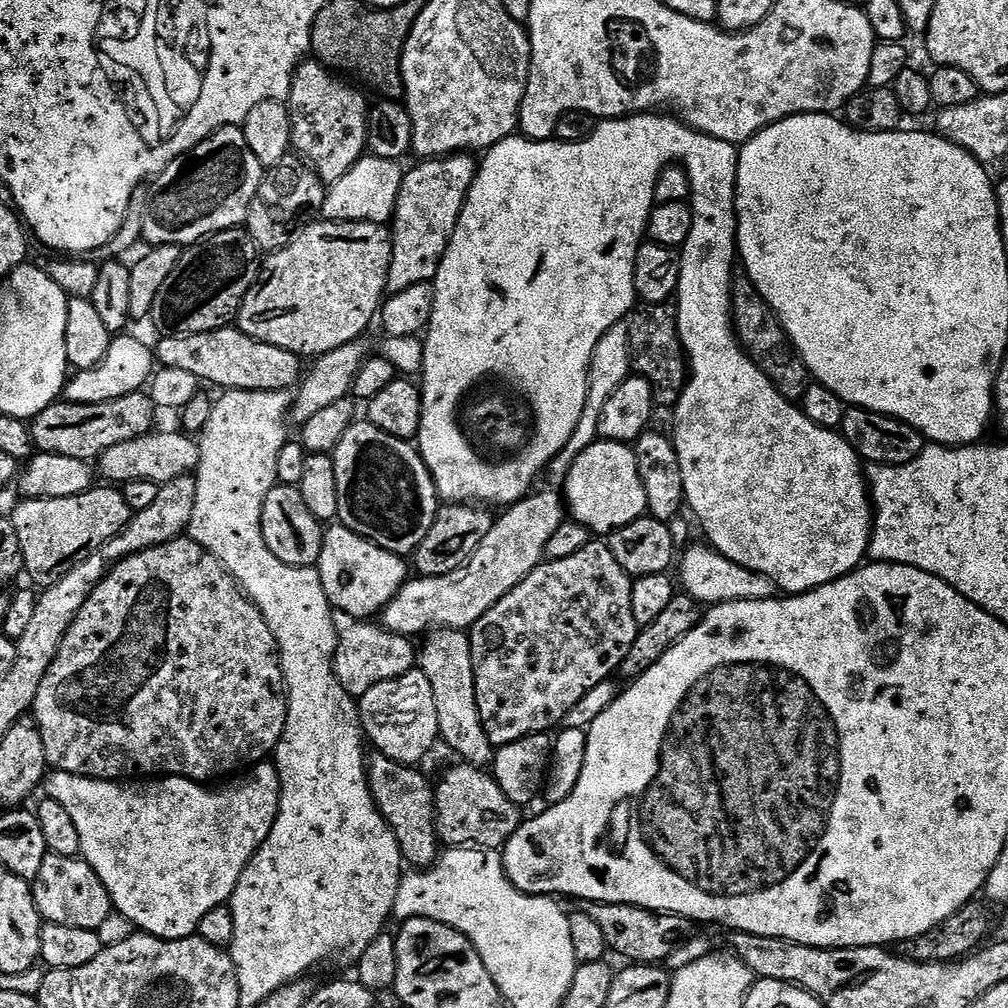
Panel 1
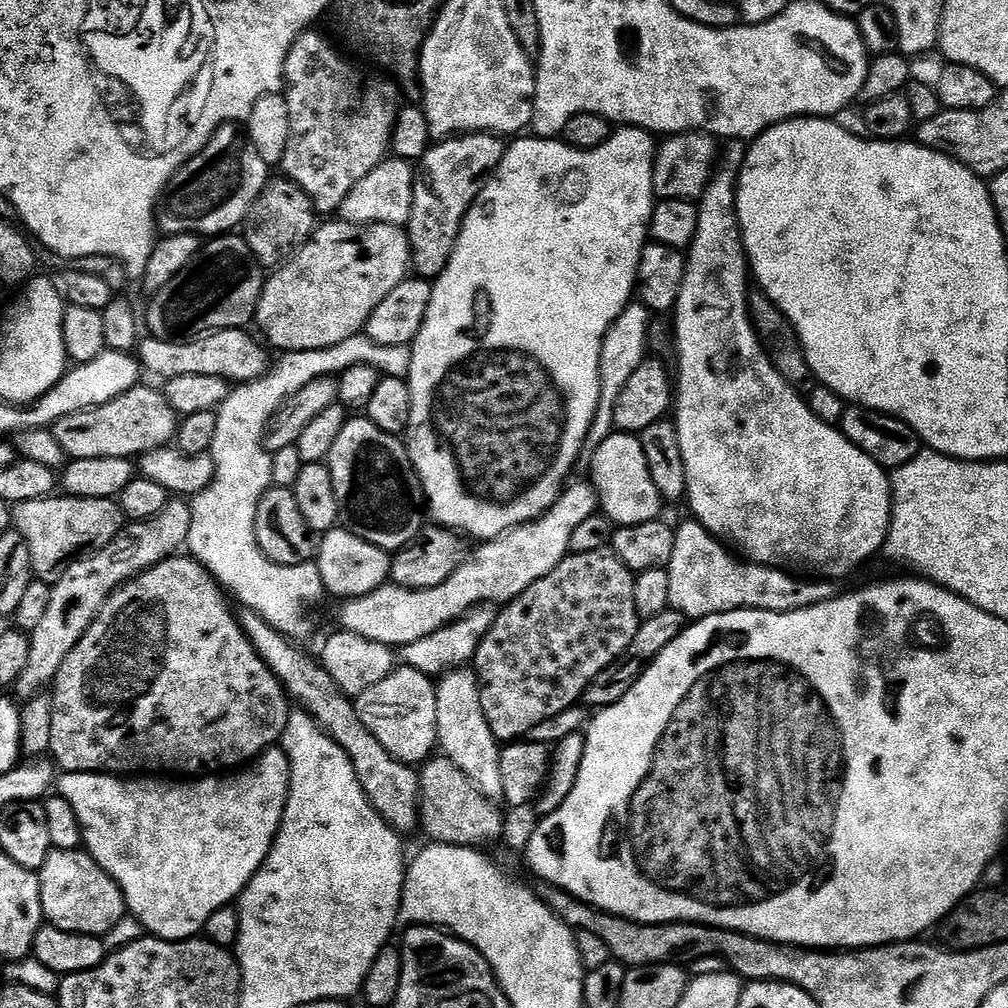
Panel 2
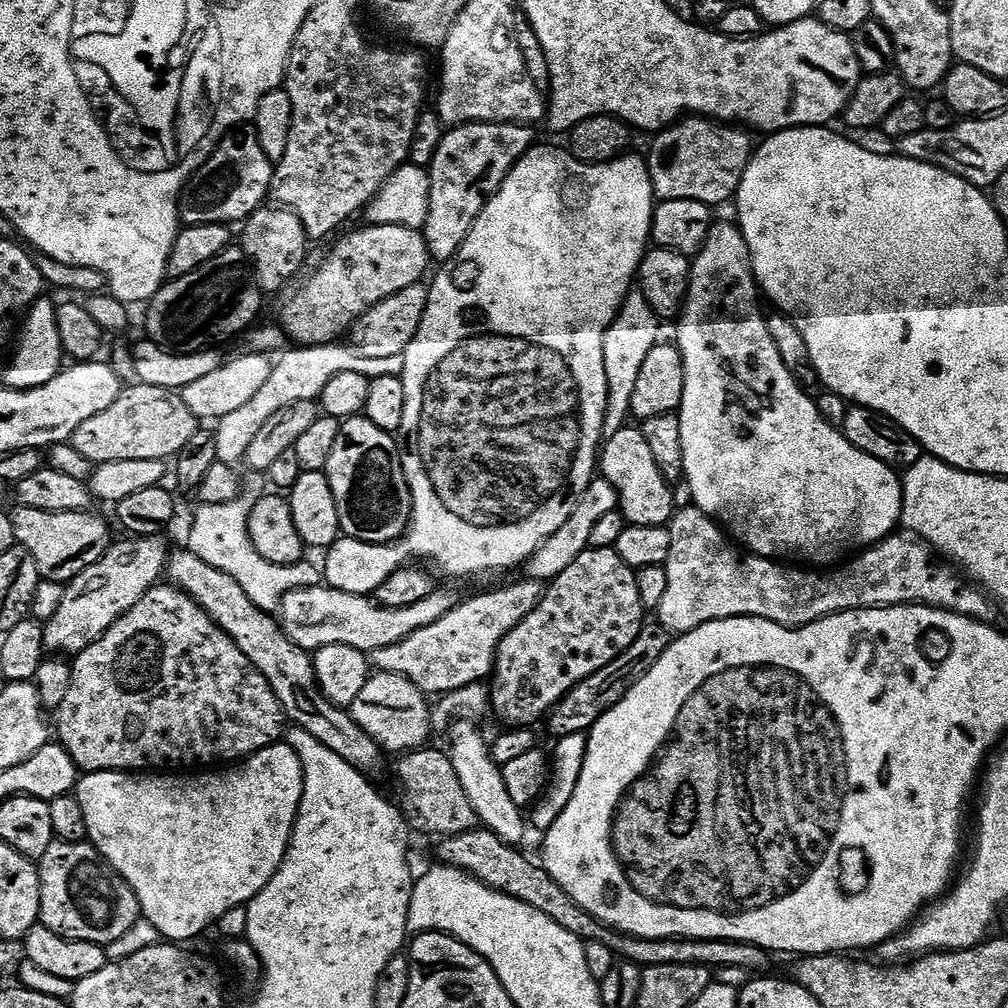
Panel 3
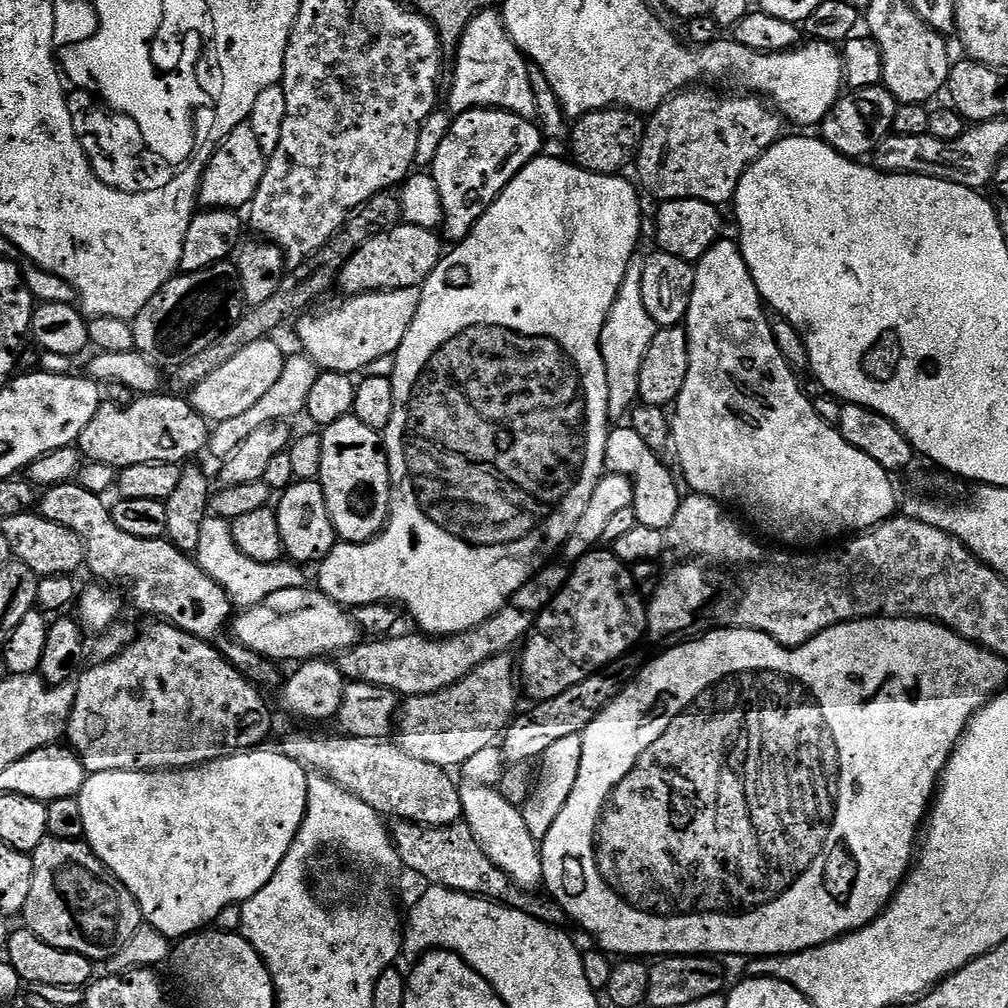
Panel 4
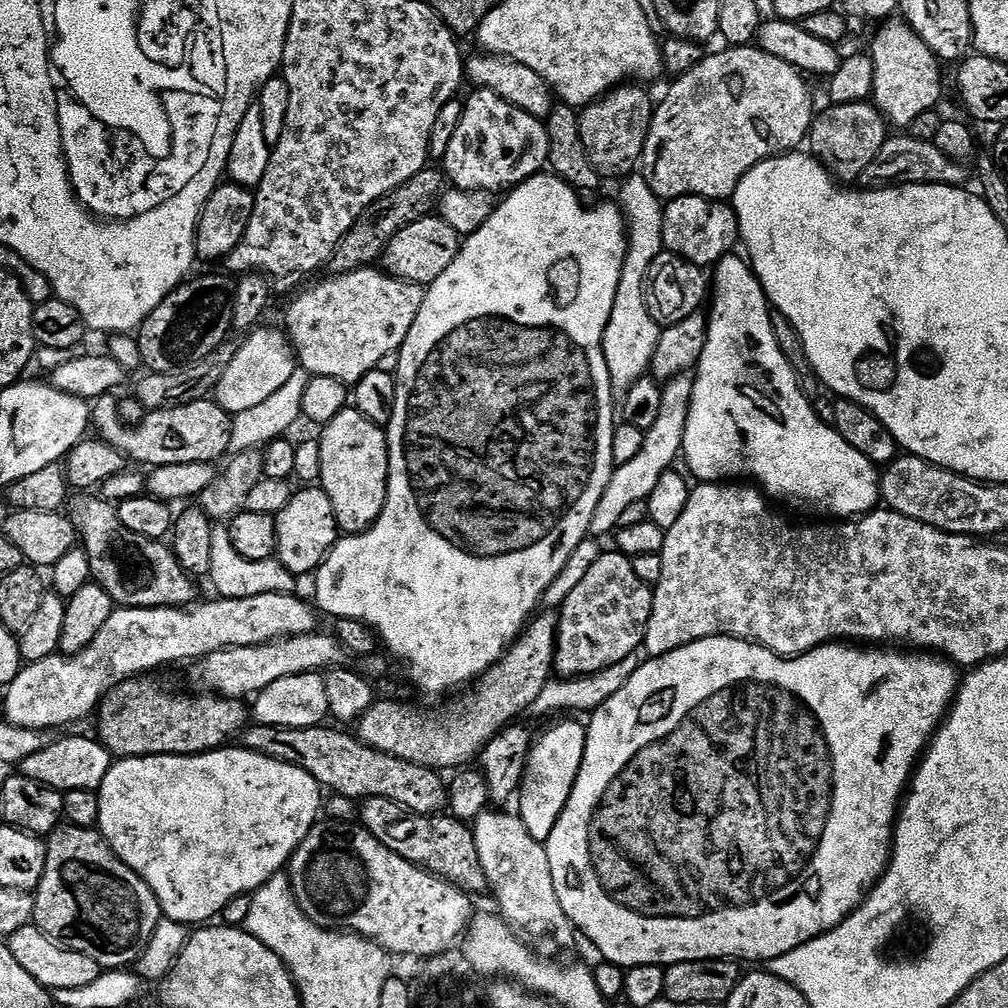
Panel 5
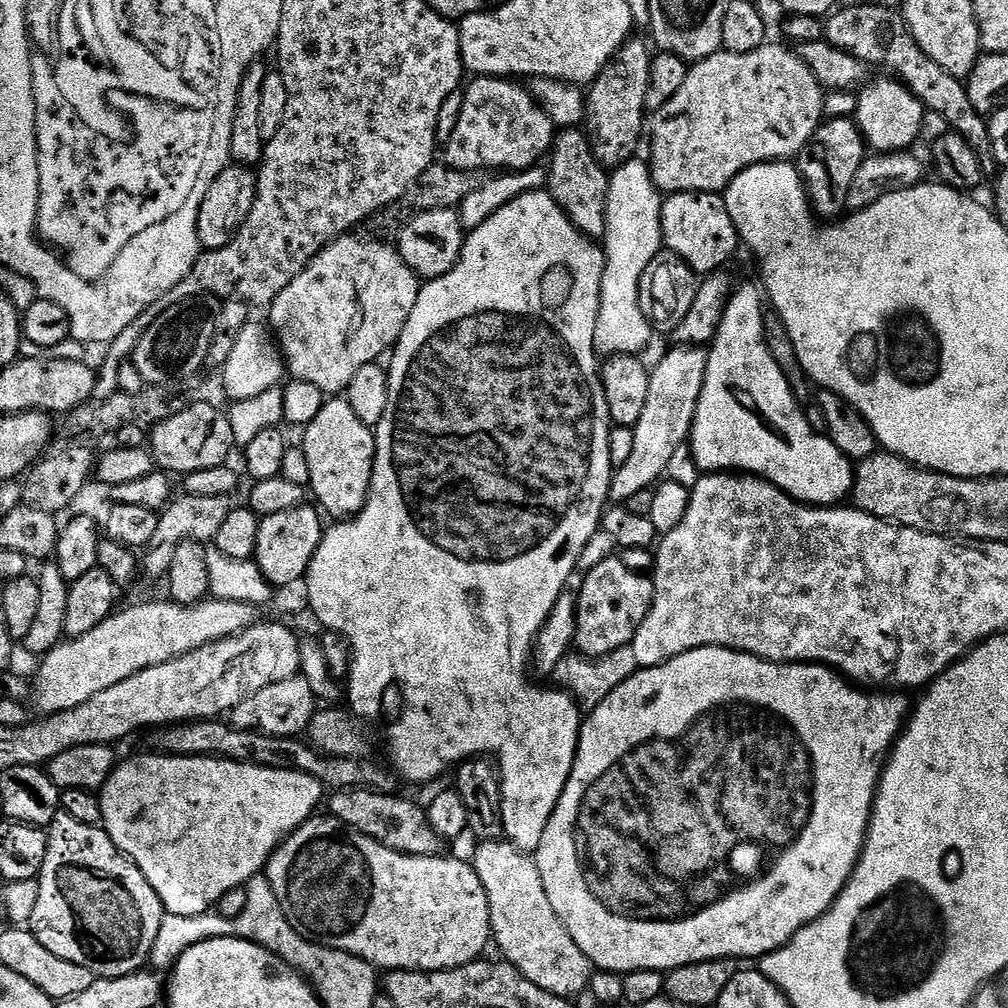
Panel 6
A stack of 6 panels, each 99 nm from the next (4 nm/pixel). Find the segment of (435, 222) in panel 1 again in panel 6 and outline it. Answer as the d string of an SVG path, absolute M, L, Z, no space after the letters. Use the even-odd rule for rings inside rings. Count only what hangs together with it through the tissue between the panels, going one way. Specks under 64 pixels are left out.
M476 76L473 81L464 95L464 107L470 111L446 142L447 163L473 174L480 174L483 168L500 168L496 170L513 173L537 167L540 159L551 153L558 131L546 109L515 79Z

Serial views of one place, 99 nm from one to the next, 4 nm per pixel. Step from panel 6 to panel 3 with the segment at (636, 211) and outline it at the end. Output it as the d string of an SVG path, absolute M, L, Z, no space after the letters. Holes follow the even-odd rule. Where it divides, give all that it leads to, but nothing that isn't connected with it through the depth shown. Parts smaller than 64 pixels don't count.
M639 290L629 291L620 305L615 320L606 330L602 358L606 366L606 382L608 383L608 412L604 415L604 431L611 434L625 427L630 413L630 394L634 392L634 382L638 380L638 370L642 370L642 362L646 362L646 354L658 343L656 336L660 332L661 321L646 302Z

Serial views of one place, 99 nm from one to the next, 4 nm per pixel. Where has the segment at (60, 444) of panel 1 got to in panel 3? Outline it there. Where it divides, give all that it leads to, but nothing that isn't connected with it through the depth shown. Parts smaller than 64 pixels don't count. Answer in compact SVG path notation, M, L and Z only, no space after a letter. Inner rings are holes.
M137 382L121 391L114 406L106 406L106 410L102 410L102 414L94 414L94 418L86 418L86 422L82 422L82 426L78 426L74 430L70 442L74 446L74 450L80 451L85 458L90 458L93 466L106 462L127 462L127 460L141 458L167 461L169 458L178 456L197 429L196 416L190 414L190 410L185 406L181 395L170 388L146 386Z

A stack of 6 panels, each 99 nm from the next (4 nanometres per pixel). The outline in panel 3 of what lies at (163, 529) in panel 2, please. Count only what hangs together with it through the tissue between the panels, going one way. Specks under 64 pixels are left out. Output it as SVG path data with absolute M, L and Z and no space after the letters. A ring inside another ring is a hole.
M157 534L124 538L128 540L117 544L115 541L94 566L86 566L82 574L69 580L62 604L43 625L45 649L52 654L75 654L86 650L95 640L101 640L110 625L129 612L145 593L157 587L159 580L156 579L165 575L170 550L164 546L164 538Z

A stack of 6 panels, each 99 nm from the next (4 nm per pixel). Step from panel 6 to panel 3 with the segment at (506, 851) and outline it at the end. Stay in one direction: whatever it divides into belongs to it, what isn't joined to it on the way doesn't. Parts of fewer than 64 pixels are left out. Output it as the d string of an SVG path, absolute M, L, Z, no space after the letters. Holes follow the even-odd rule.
M456 722L451 725L450 755L454 774L458 778L462 790L466 790L466 798L470 798L470 806L476 811L477 821L508 844L519 845L521 843L519 840L524 836L524 824L526 828L525 813L520 806L510 800L501 769L492 761L489 741L487 739L484 741L483 734L476 727L477 725L472 722Z

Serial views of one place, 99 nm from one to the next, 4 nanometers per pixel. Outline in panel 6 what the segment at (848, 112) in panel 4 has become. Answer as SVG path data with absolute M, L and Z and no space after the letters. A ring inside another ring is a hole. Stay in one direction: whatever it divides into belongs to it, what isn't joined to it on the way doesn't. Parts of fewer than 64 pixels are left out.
M828 118L821 123L802 156L802 175L810 203L821 217L824 215L828 216L824 218L840 218L845 215L852 183L865 158L866 141L855 119Z

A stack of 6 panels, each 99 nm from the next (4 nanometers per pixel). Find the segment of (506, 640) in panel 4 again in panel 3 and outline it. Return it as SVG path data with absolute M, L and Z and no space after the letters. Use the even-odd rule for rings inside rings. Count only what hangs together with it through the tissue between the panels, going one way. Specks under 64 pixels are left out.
M523 578L517 584L484 592L481 596L461 599L438 622L414 630L402 642L394 646L382 646L382 650L371 653L370 664L376 672L398 674L418 686L425 694L447 694L456 692L471 684L483 681L491 673L496 657L496 648L526 616L543 596L543 583L531 578Z

